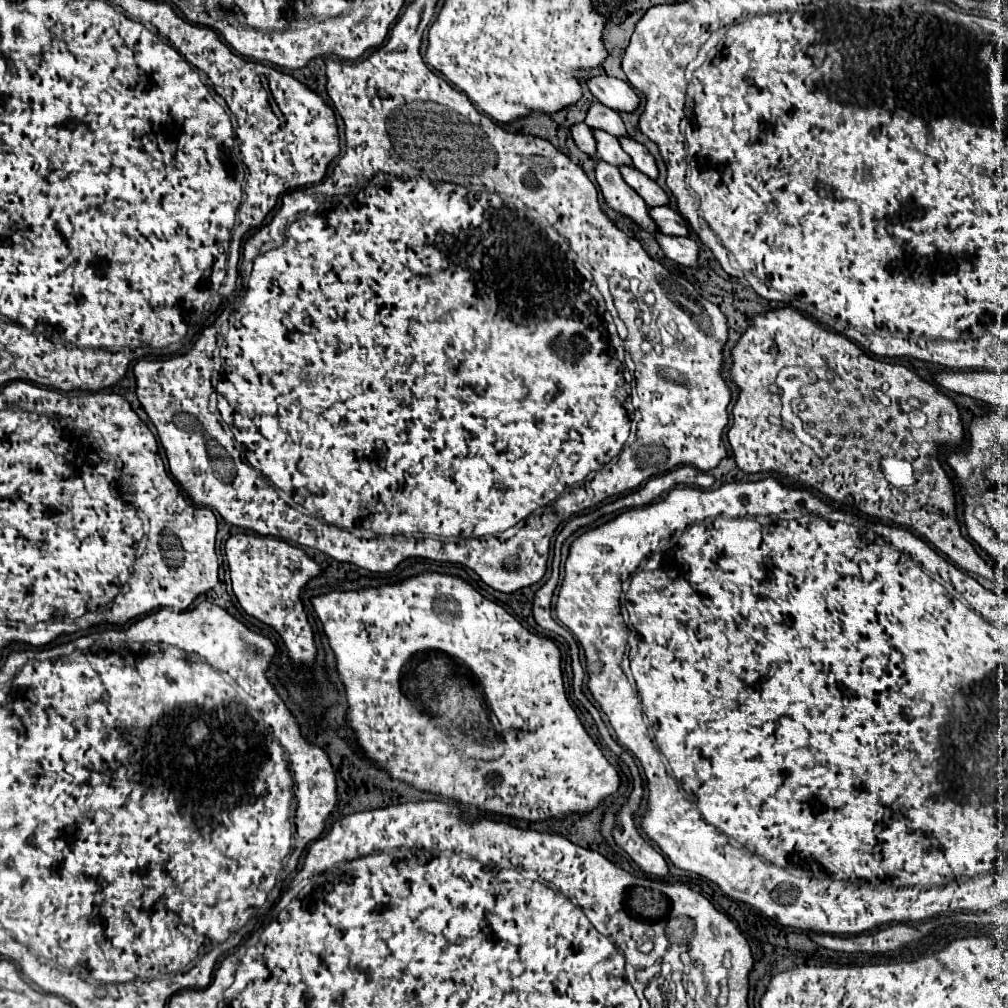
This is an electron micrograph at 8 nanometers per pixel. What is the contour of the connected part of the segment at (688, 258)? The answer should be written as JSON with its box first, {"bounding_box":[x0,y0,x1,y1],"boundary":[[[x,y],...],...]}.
{"bounding_box":[656,233,698,269],"boundary":[[[658,233],[656,239],[658,239],[658,243],[664,249],[668,259],[672,259],[680,265],[692,267],[692,269],[698,267],[698,243],[694,239],[690,239],[690,237],[670,237],[670,235],[662,235],[662,233]]]}

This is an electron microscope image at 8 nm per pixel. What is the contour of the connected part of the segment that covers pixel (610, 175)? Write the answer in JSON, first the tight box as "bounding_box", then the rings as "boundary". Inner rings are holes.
{"bounding_box":[596,161,658,235],"boundary":[[[600,161],[596,167],[596,181],[600,185],[600,191],[602,191],[608,207],[612,207],[616,213],[632,219],[640,229],[644,229],[652,235],[658,233],[654,219],[648,215],[646,203],[622,181],[618,167],[614,167],[606,161]]]}

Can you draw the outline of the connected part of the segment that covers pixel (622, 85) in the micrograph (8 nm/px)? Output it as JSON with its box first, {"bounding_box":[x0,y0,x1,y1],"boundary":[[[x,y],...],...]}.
{"bounding_box":[586,75,640,113],"boundary":[[[598,75],[588,79],[586,85],[594,93],[594,97],[612,111],[634,113],[640,105],[638,93],[634,93],[634,89],[622,79],[614,79],[610,75]]]}

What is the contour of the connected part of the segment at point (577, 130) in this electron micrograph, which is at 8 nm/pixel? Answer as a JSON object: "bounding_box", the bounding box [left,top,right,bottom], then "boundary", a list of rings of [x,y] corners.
{"bounding_box":[572,123,596,157],"boundary":[[[578,123],[578,125],[574,125],[574,129],[572,129],[572,137],[574,137],[574,141],[576,141],[576,145],[578,145],[580,151],[588,153],[590,157],[596,155],[596,139],[594,139],[592,129],[590,129],[586,123]]]}

